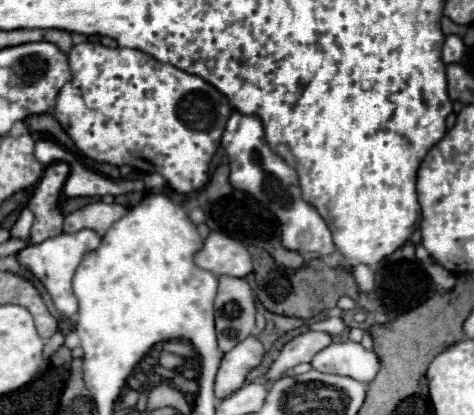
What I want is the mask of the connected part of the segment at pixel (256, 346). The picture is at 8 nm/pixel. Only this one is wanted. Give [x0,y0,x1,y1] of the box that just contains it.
[215,336,265,398]

